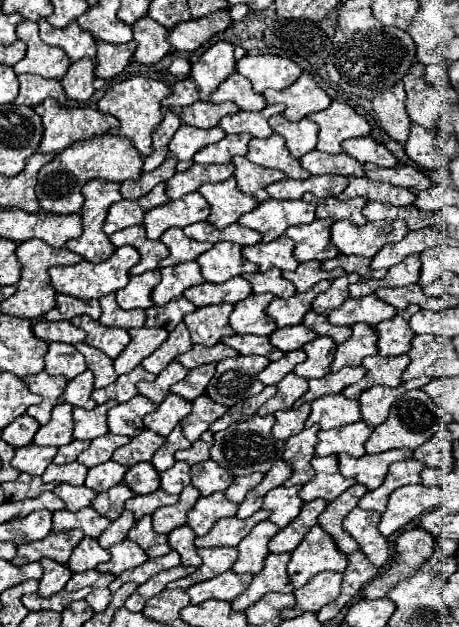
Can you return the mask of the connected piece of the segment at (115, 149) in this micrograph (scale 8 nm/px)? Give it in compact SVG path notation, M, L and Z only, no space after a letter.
M97 136L79 144L73 144L63 154L57 154L49 164L45 164L39 170L39 182L37 182L37 198L41 204L41 210L45 214L73 214L79 212L83 206L81 188L85 182L93 178L103 178L111 182L125 182L125 180L139 180L141 176L143 158L133 148L133 144L127 138L119 136Z

